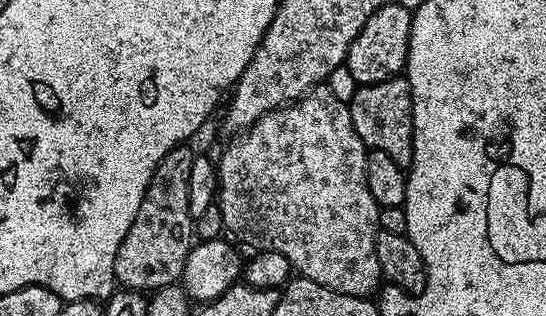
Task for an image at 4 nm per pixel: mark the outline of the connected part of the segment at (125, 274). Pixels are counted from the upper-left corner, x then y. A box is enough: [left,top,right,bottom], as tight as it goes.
[114,145,194,293]

